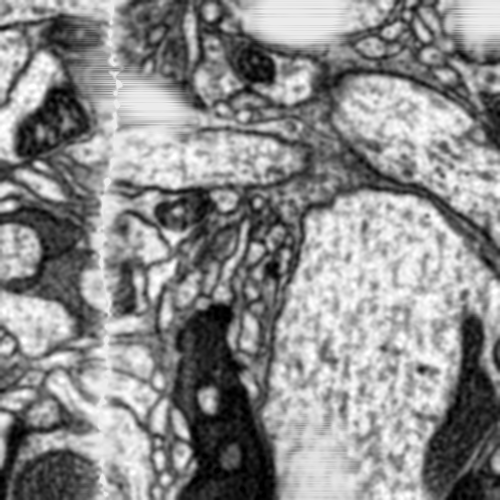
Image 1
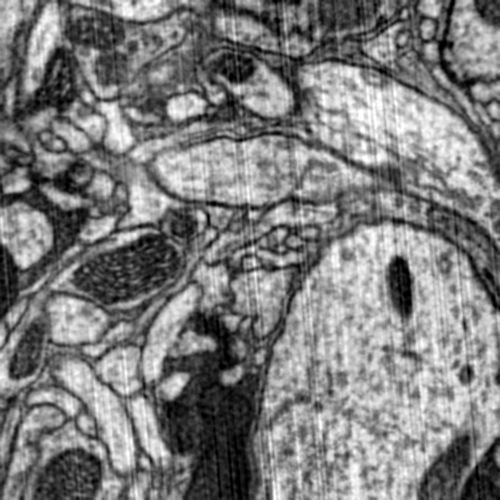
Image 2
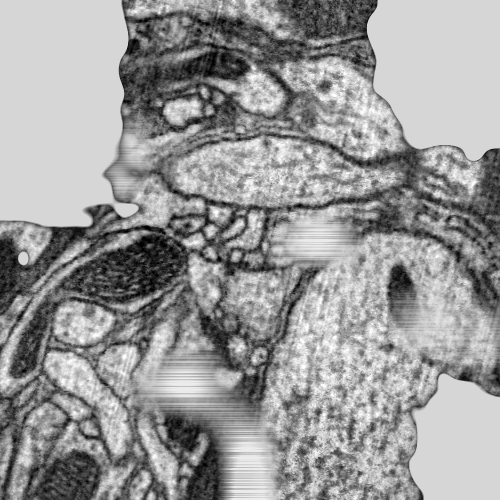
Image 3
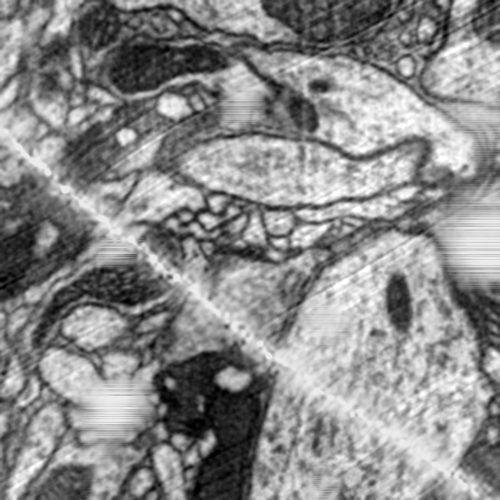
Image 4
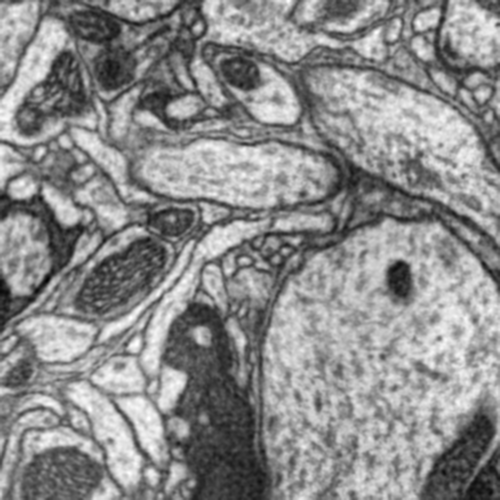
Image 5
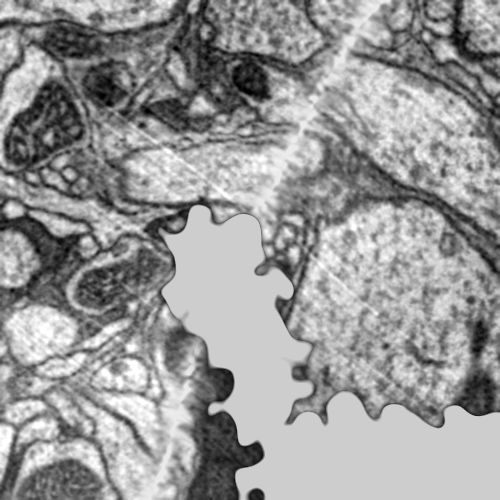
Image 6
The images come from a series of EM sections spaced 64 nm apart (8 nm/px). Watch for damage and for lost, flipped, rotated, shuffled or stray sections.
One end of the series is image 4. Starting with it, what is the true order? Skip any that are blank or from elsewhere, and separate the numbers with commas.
4, 3, 2, 5, 6, 1

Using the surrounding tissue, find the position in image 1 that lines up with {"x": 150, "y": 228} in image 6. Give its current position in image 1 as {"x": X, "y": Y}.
{"x": 152, "y": 213}

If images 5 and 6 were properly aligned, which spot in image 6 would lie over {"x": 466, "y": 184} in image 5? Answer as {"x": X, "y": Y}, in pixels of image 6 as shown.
{"x": 473, "y": 186}

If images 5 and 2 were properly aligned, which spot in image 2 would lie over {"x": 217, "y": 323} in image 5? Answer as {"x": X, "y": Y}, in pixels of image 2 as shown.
{"x": 225, "y": 329}

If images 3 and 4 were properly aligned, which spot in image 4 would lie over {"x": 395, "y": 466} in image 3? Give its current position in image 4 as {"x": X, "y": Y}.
{"x": 395, "y": 463}

